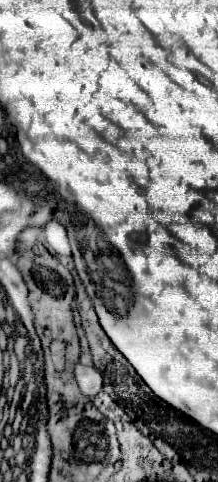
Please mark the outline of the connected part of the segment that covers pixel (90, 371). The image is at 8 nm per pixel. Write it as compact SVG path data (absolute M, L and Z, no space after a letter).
M77 364L75 378L77 378L77 384L79 384L81 392L89 398L93 398L103 388L103 374L95 368L85 368L85 366Z

